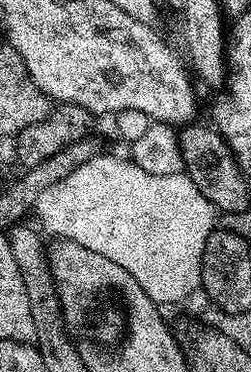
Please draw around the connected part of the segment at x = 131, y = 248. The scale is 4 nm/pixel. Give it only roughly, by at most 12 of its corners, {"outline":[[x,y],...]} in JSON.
{"outline":[[97,155],[35,215],[158,305],[200,288],[213,203]]}

